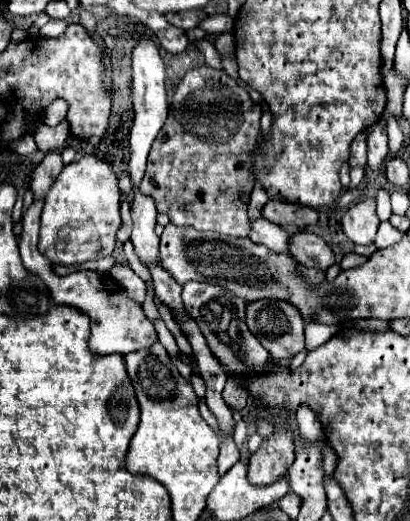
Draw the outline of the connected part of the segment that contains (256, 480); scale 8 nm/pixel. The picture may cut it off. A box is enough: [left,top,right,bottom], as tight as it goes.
[249,427,295,485]

